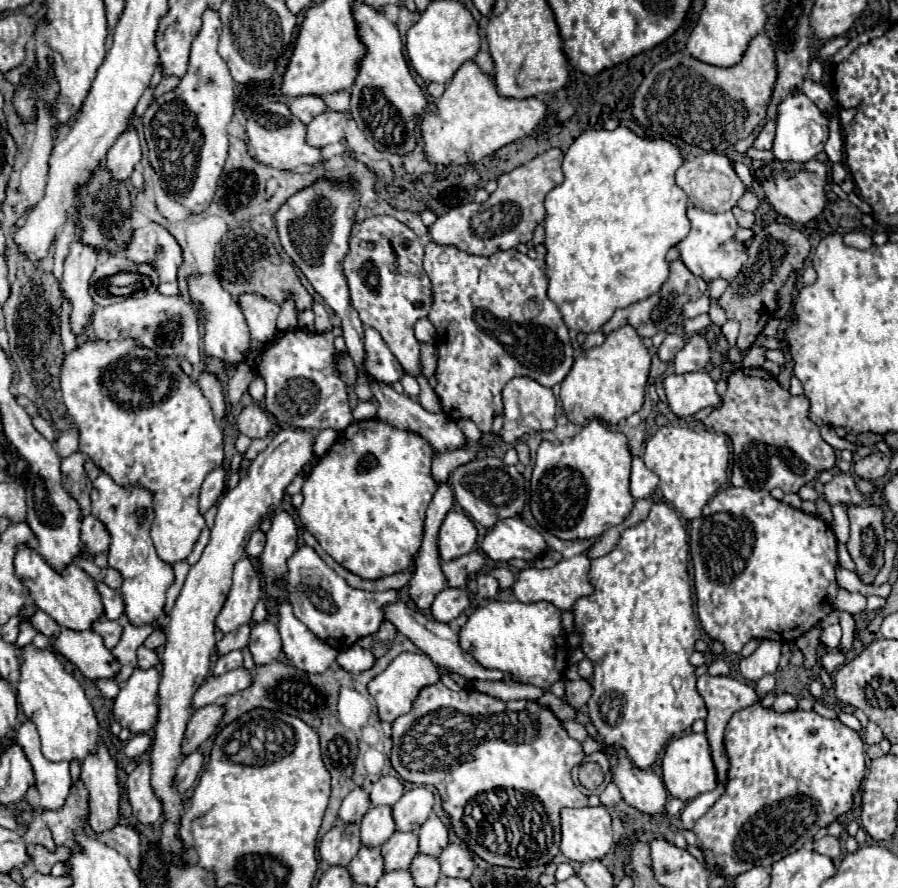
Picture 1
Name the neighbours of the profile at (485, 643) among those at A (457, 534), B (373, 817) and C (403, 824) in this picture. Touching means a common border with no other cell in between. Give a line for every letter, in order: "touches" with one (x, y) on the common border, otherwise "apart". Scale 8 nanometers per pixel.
A: apart
B: apart
C: apart

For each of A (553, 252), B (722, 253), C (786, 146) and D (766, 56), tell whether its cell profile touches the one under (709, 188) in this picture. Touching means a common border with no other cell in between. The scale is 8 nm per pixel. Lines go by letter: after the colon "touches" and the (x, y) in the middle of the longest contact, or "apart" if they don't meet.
A: touches (678, 185)
B: touches (708, 210)
C: apart
D: touches (714, 151)

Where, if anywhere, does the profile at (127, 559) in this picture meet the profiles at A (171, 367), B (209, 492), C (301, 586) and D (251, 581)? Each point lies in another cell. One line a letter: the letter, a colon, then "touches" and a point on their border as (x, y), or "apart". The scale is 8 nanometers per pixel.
A: touches (153, 512)
B: apart
C: apart
D: apart

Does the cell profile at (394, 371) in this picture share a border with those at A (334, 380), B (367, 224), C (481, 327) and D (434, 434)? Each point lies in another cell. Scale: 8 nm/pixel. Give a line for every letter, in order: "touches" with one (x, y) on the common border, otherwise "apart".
A: apart
B: touches (387, 346)
C: apart
D: touches (380, 382)

